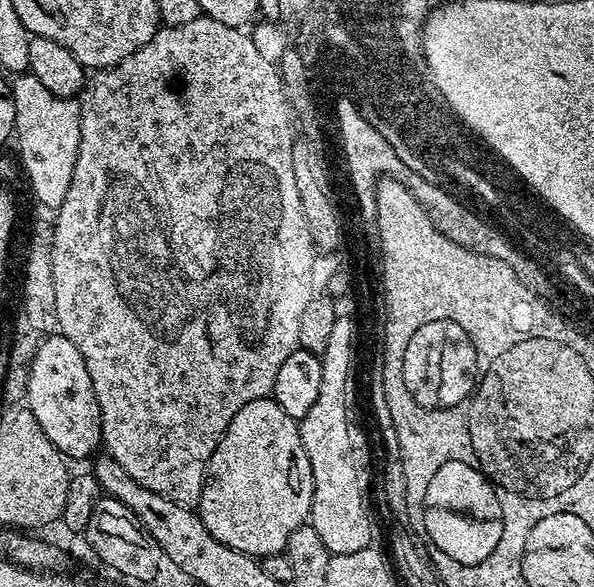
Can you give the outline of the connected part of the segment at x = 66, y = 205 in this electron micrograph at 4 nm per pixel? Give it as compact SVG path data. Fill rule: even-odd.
M209 17L192 20L190 24L177 24L176 26L163 26L155 35L149 44L137 48L125 60L121 60L115 66L104 66L96 69L95 74L86 79L85 85L81 91L81 97L78 99L81 108L81 144L77 148L77 164L73 168L73 178L69 180L69 192L65 192L65 200L54 211L53 229L50 235L50 259L52 266L53 291L56 297L55 321L57 323L58 333L64 334L73 344L77 344L77 352L85 360L85 368L89 368L89 380L93 380L93 392L97 396L99 405L99 428L101 431L101 442L105 447L106 453L110 454L137 484L149 488L166 498L172 498L175 502L184 504L198 503L203 487L203 477L209 456L217 448L225 428L229 428L229 420L237 416L237 412L245 404L249 404L258 398L266 398L271 394L273 384L277 380L277 368L285 364L285 356L289 356L298 347L297 331L301 320L301 311L308 306L309 300L316 293L315 287L315 258L317 262L317 251L315 249L315 238L311 229L312 223L308 217L308 207L305 205L305 199L301 192L297 190L297 178L294 176L293 163L291 162L291 145L297 140L297 123L294 120L292 109L288 109L287 101L283 100L282 87L279 86L279 80L271 66L264 62L265 53L261 49L260 43L252 38L250 33L242 29L221 24L221 20L213 20ZM291 293L291 306L279 306L279 301Z

